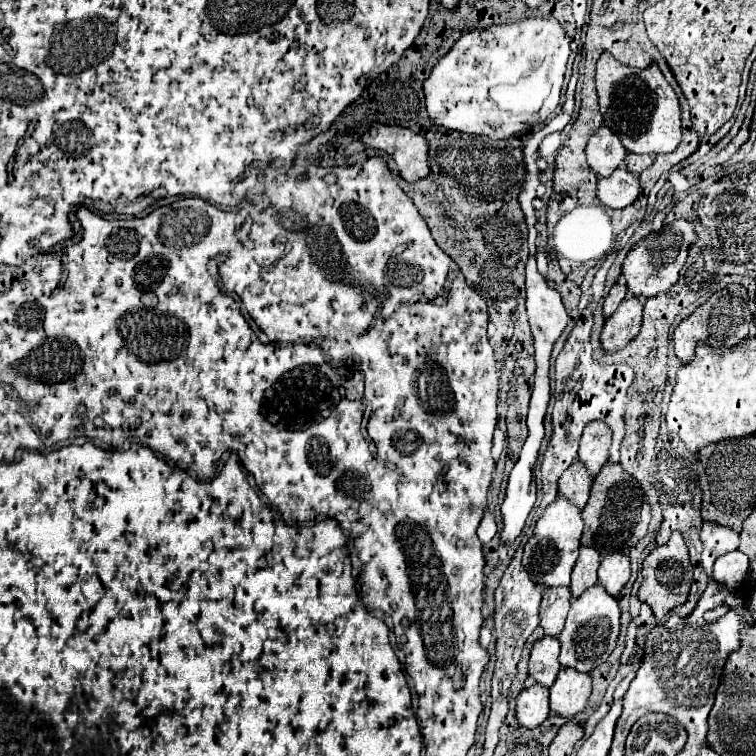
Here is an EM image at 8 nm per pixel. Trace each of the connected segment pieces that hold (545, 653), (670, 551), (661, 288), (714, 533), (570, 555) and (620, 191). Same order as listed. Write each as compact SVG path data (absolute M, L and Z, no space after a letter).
M542 637L534 643L530 651L530 677L542 687L550 687L560 671L558 663L560 643L556 637Z
M678 531L672 533L670 541L666 545L660 545L652 549L652 553L642 563L642 585L638 589L638 599L648 603L654 611L656 619L664 619L664 615L682 605L688 597L688 589L692 583L692 563L688 557L688 547Z
M678 219L672 225L662 227L658 233L650 233L642 243L632 247L622 265L622 275L626 279L628 291L638 299L648 299L660 293L668 293L678 281L678 273L686 263L688 247L694 239L696 239L694 227L688 221Z
M704 523L700 539L704 545L702 557L710 559L710 561L714 561L716 557L720 557L724 553L738 549L738 533L728 527L716 525L716 523Z
M558 497L554 503L546 507L542 517L536 521L532 537L524 545L524 557L522 557L522 565L534 583L546 587L570 585L570 571L578 559L582 527L584 521L580 517L580 511L568 499Z
M618 167L610 177L602 177L596 183L598 199L612 209L624 209L632 205L638 193L640 193L638 177L626 171L624 167Z

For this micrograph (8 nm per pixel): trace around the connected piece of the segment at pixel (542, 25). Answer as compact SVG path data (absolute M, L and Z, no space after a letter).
M552 15L474 29L436 61L424 81L428 115L452 131L508 139L522 129L544 123L558 107L568 55L570 39Z

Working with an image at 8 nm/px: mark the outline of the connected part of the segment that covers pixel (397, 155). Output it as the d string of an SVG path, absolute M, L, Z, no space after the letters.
M374 123L364 135L362 143L366 147L388 153L396 165L400 175L406 181L416 181L428 175L428 143L420 133L414 133L406 127L392 127Z

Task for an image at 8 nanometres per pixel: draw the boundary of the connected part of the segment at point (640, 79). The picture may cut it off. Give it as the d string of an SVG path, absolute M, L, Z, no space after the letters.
M602 53L596 63L596 93L598 93L598 105L604 117L604 125L616 133L616 137L622 141L622 145L630 153L654 153L654 155L670 153L682 141L678 97L654 61L650 61L650 65L644 69L636 69L636 67L628 67L620 63L612 55Z

